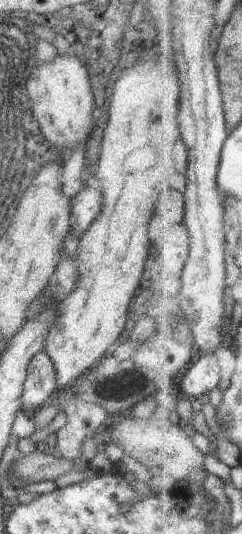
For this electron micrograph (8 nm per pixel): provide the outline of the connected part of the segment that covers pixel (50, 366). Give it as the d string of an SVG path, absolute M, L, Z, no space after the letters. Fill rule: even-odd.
M43 350L27 365L23 385L22 408L30 416L41 405L46 404L59 390L53 361Z

